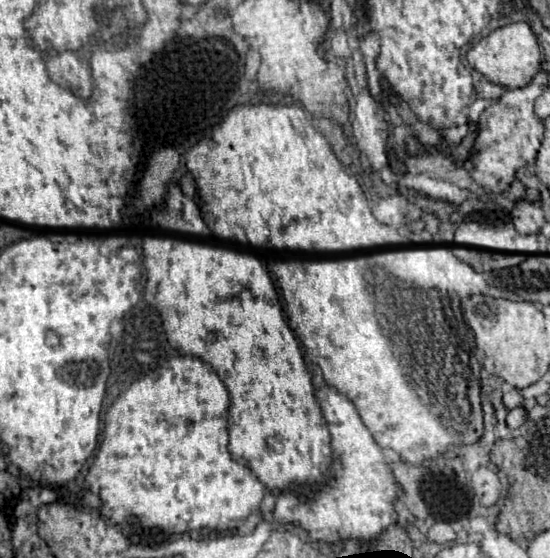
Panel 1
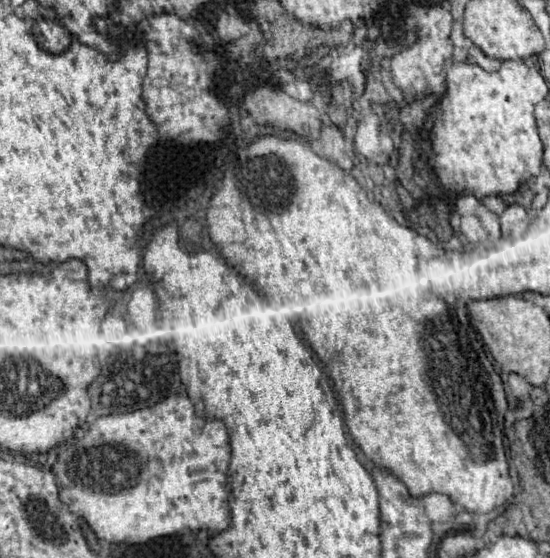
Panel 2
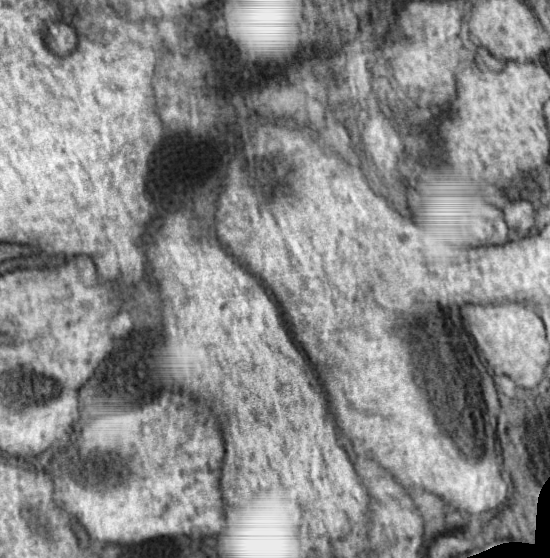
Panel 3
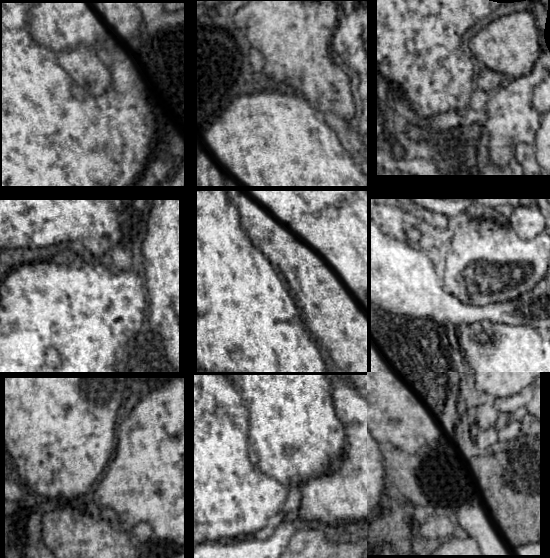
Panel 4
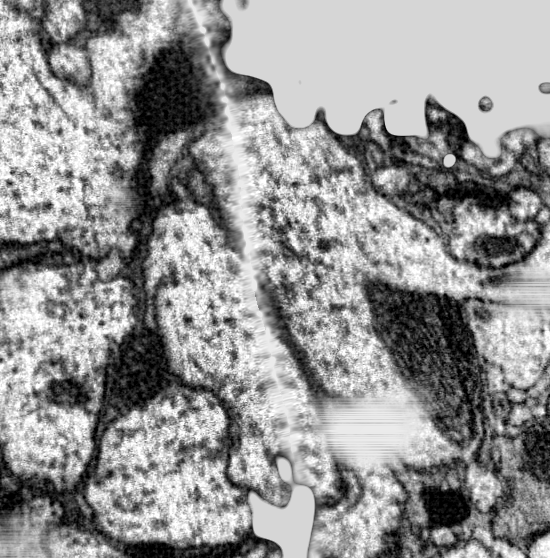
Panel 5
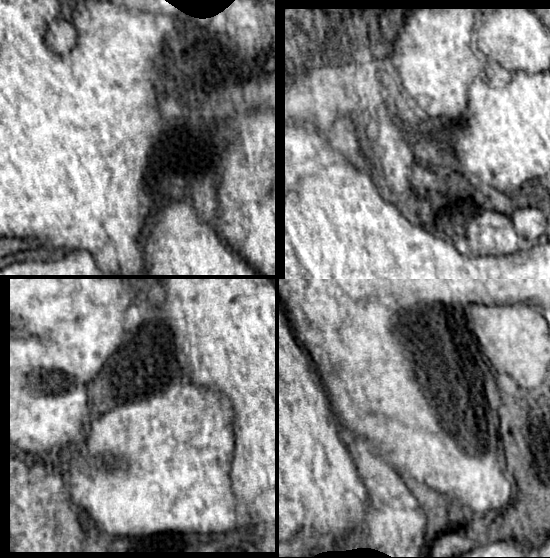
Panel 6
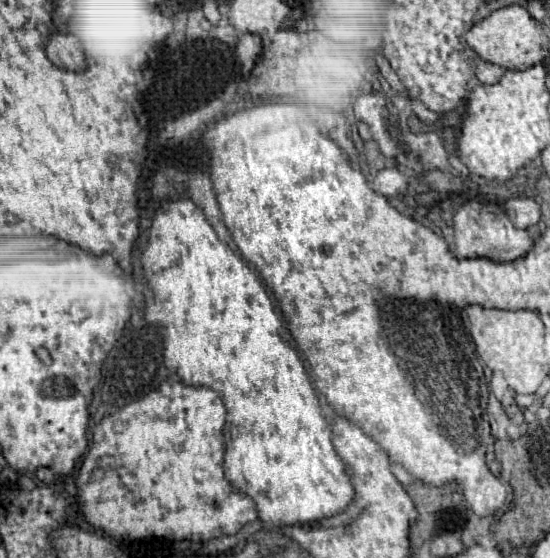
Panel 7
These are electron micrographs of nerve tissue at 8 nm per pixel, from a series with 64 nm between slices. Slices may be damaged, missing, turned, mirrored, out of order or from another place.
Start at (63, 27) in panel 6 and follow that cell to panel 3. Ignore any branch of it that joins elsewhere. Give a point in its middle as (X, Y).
(60, 37)

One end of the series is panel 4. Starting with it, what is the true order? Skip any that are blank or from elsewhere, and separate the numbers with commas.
4, 1, 5, 7, 6, 3, 2

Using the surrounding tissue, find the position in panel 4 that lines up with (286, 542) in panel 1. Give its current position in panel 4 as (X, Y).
(304, 546)

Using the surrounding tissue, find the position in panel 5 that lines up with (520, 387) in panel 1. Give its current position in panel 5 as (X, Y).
(517, 390)

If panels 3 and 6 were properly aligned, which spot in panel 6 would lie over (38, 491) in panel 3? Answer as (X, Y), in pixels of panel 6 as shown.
(47, 485)

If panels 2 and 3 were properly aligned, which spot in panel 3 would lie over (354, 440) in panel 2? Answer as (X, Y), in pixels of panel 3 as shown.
(347, 442)

